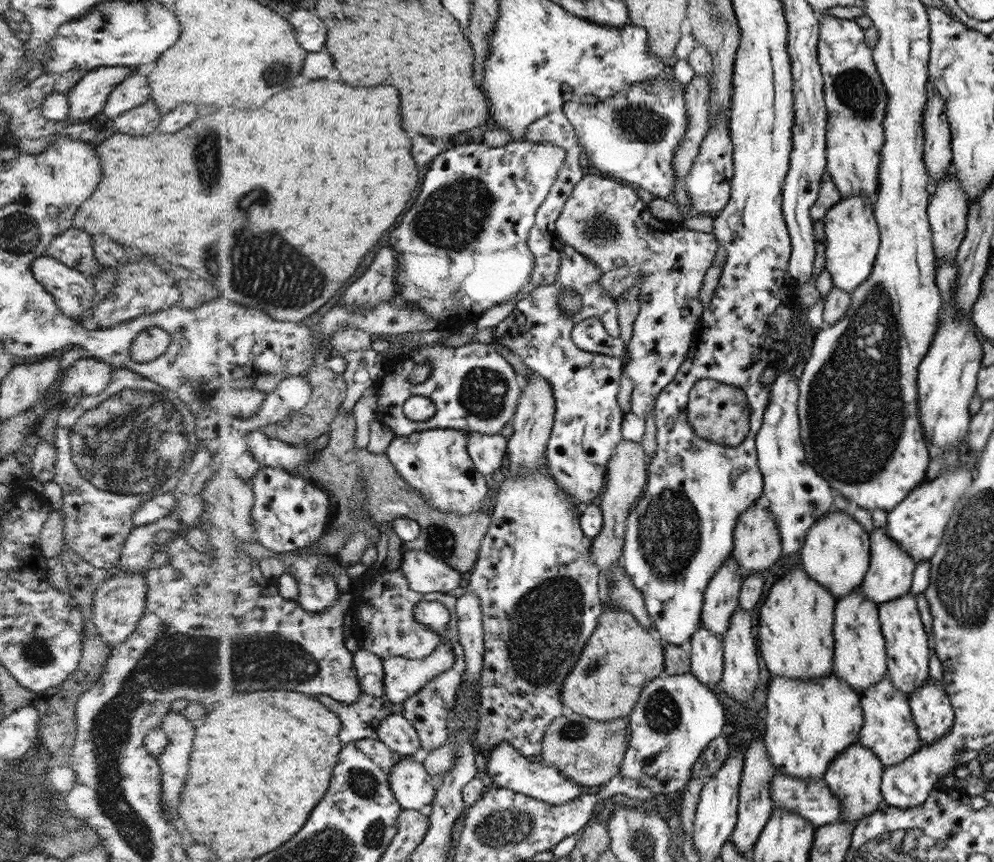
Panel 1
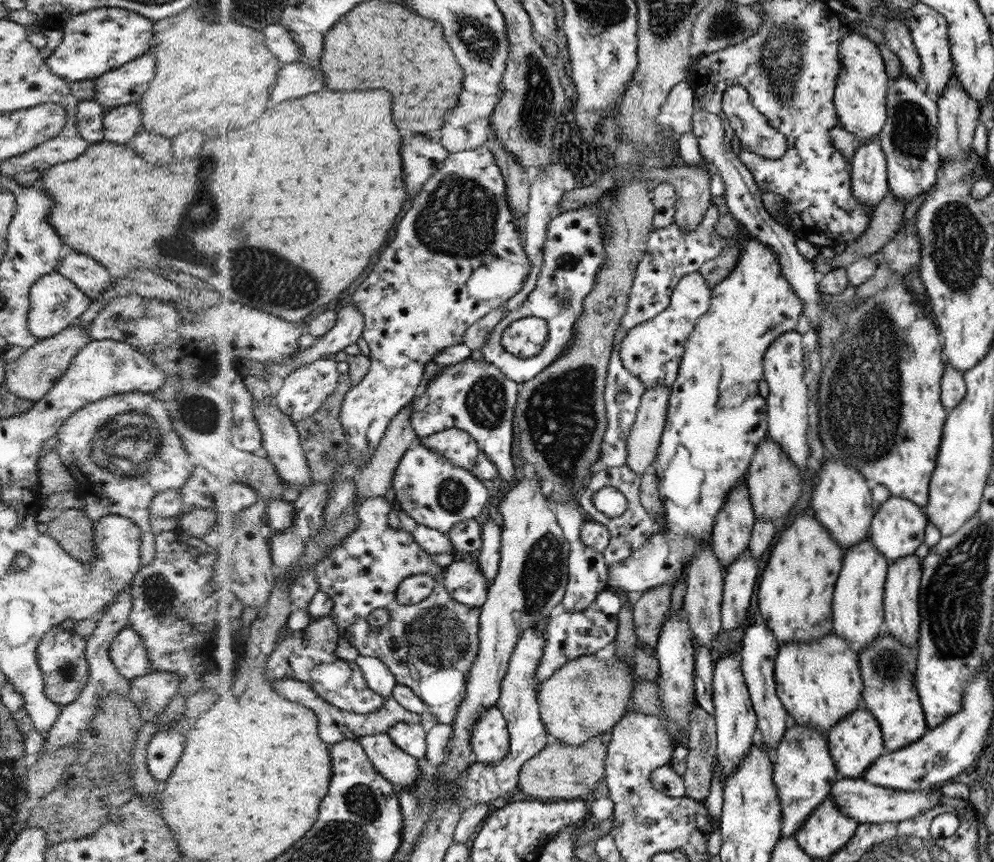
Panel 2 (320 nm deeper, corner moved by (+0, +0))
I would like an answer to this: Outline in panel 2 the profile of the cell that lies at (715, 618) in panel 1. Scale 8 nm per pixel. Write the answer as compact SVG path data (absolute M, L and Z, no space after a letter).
M746 482L732 491L726 504L715 516L711 544L724 569L748 550L751 532L756 521L751 492Z

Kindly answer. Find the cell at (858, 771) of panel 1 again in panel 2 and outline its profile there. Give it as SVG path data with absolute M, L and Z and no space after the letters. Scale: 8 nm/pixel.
M863 705L848 715L843 722L826 733L828 745L832 744L832 758L836 760L839 776L861 778L867 768L886 752L882 732L875 716Z

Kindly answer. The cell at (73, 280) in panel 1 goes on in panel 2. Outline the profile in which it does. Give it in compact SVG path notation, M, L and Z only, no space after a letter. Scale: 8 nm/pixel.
M55 270L41 276L29 290L30 310L27 316L29 331L39 339L47 339L67 326L77 323L81 314L92 304L93 299L84 294L74 282Z

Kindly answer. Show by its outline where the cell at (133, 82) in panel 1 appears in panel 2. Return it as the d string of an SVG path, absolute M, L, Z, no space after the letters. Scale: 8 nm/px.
M137 103L115 107L103 119L103 134L106 141L127 145L136 137L142 126L142 112Z

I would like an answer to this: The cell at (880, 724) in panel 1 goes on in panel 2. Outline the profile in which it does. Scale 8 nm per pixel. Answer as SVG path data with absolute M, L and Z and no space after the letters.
M886 627L883 635L871 647L860 652L860 673L865 685L862 691L862 705L875 716L887 752L916 743L930 731L915 685L918 655L918 644L902 644Z

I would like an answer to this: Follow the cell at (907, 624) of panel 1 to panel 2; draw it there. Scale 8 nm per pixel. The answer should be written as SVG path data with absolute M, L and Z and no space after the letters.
M917 555L890 562L887 572L886 595L884 596L885 627L892 636L902 644L912 646L918 644L922 630L922 610L920 606L920 574L923 574L922 563Z

